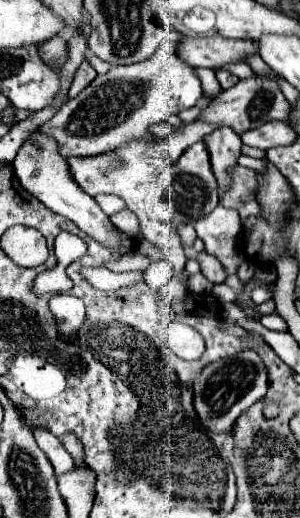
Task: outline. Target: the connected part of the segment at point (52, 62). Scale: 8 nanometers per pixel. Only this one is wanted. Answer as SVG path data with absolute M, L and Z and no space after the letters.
M55 35L39 45L39 57L43 63L47 63L51 69L59 71L63 63L67 61L67 39L63 35Z

